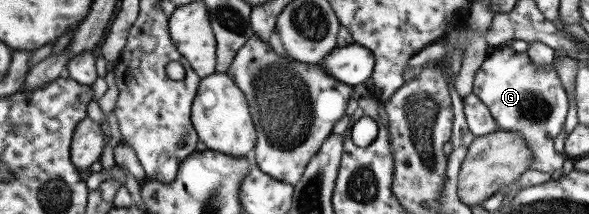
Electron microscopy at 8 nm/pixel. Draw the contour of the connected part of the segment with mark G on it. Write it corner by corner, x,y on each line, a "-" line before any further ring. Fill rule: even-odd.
528,43
528,49
525,53
514,53
508,46
501,46
493,49
487,54
486,59
478,66
473,77
473,85
471,93
486,107
494,122
496,129
504,131
516,131
522,140
526,142
526,146
532,152
532,163
528,165
528,169
536,169
544,173
551,173
562,167
565,160
564,155
556,153
552,147
554,138
560,131
564,117
566,117
567,98
558,76
552,66
554,53
551,47
544,43

